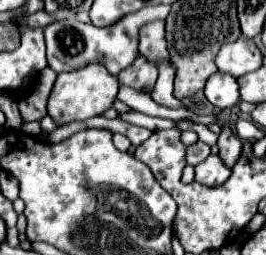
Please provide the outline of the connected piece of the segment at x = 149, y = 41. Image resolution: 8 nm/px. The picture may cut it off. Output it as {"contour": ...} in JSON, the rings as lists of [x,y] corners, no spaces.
{"contour":[[[164,21],[146,23],[138,33],[138,51],[146,55],[152,63],[156,59],[168,59],[166,39],[164,39]]]}

